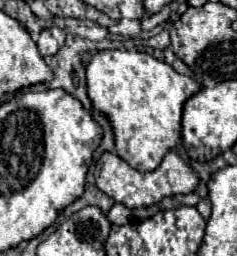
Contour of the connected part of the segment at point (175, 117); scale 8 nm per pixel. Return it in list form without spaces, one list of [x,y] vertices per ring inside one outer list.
[[[105,50],[95,54],[87,64],[87,92],[93,100],[93,106],[111,118],[115,130],[115,154],[123,158],[131,168],[137,168],[141,172],[159,168],[165,154],[177,148],[177,144],[181,142],[183,106],[201,88],[203,86],[195,78],[179,74],[167,62],[137,50]]]

